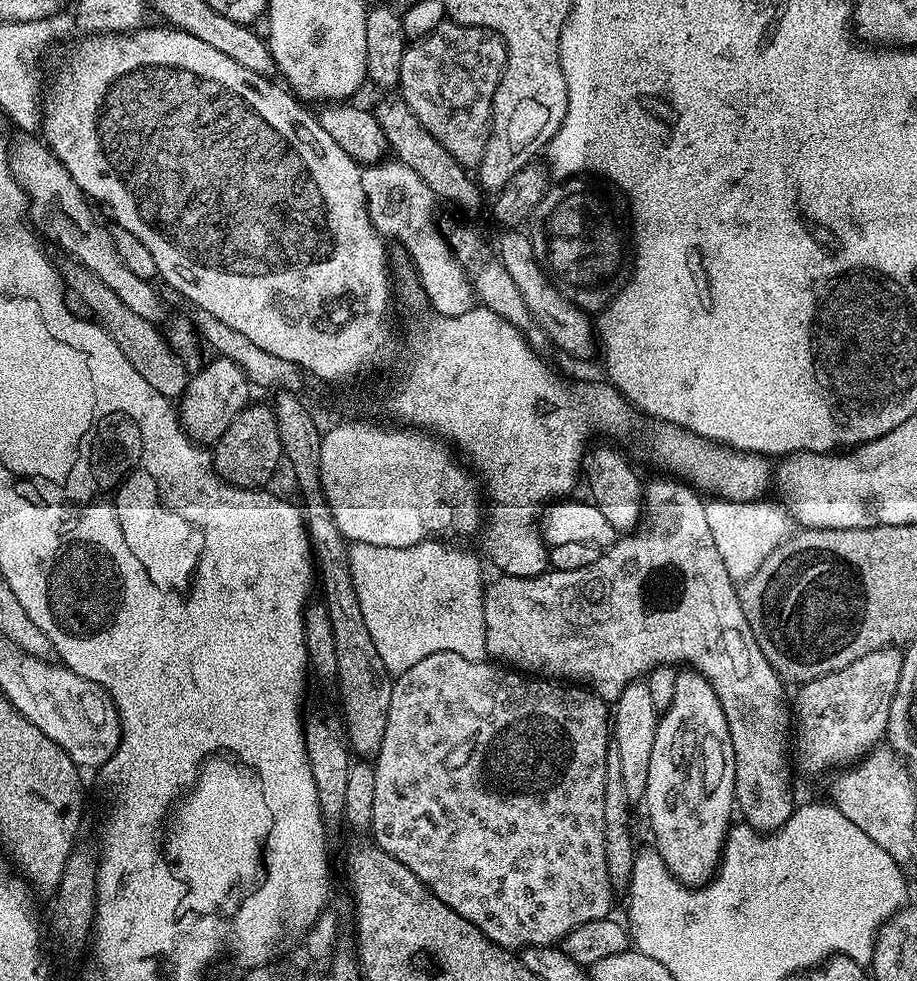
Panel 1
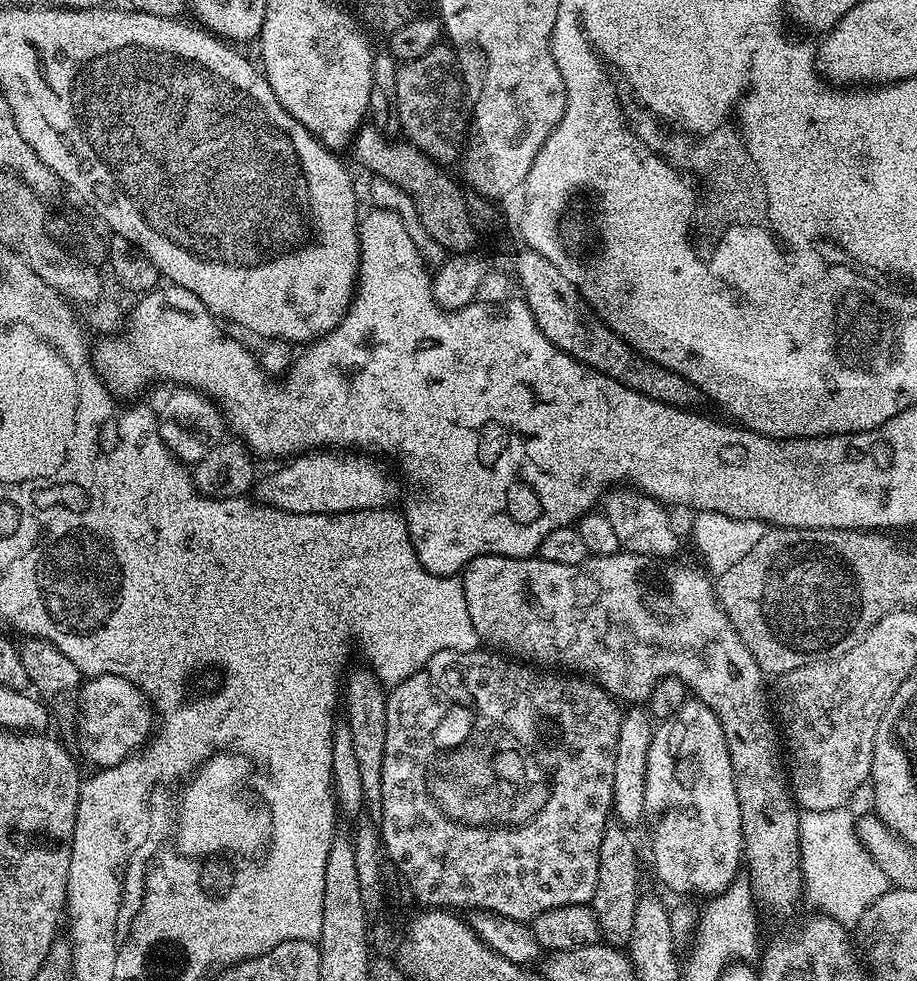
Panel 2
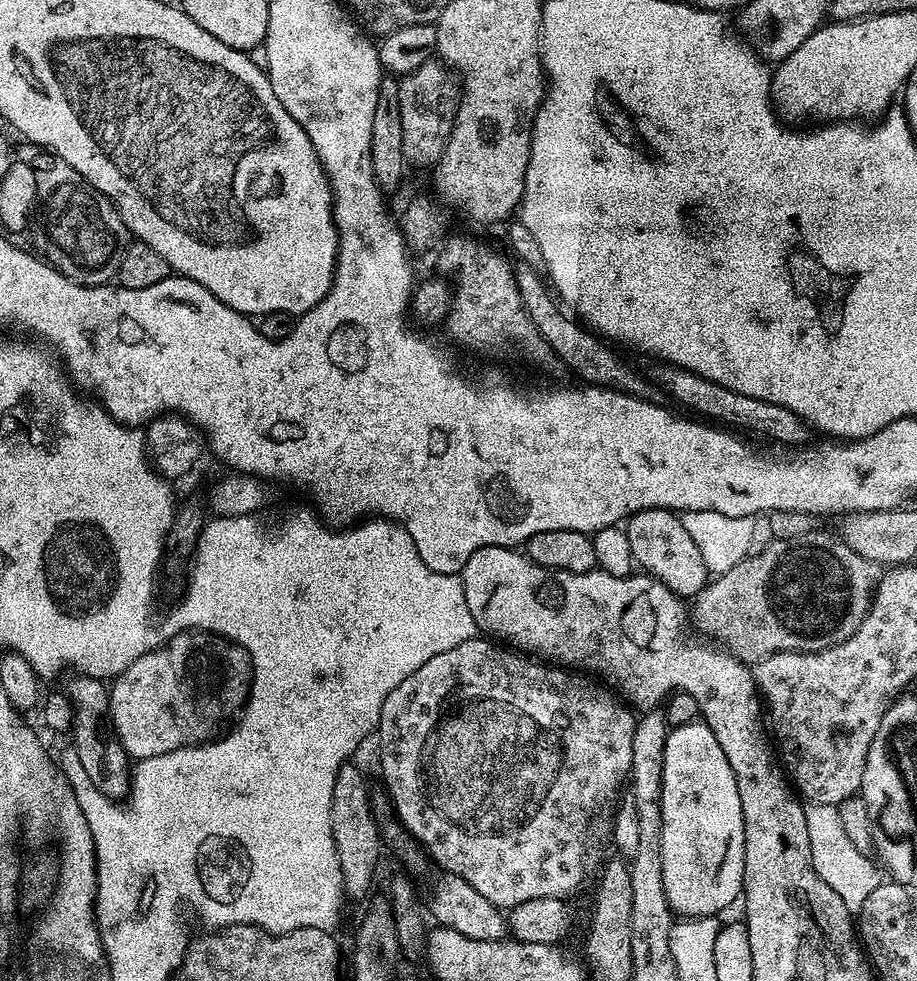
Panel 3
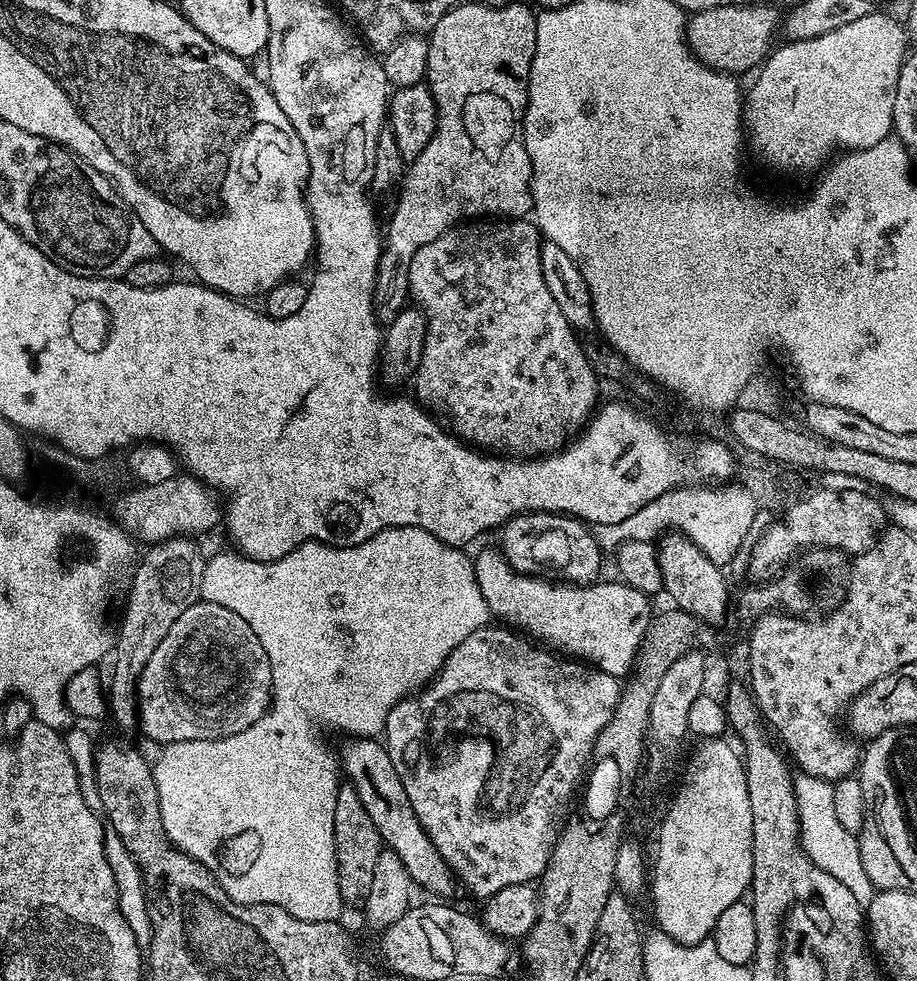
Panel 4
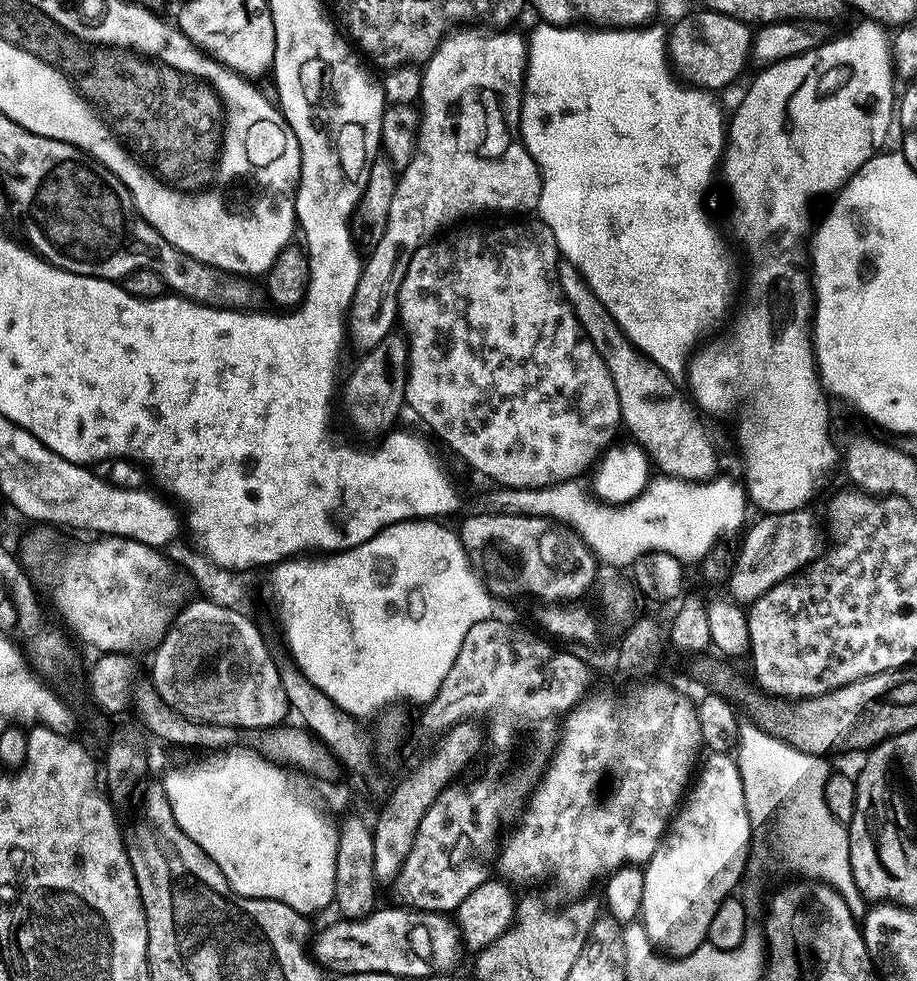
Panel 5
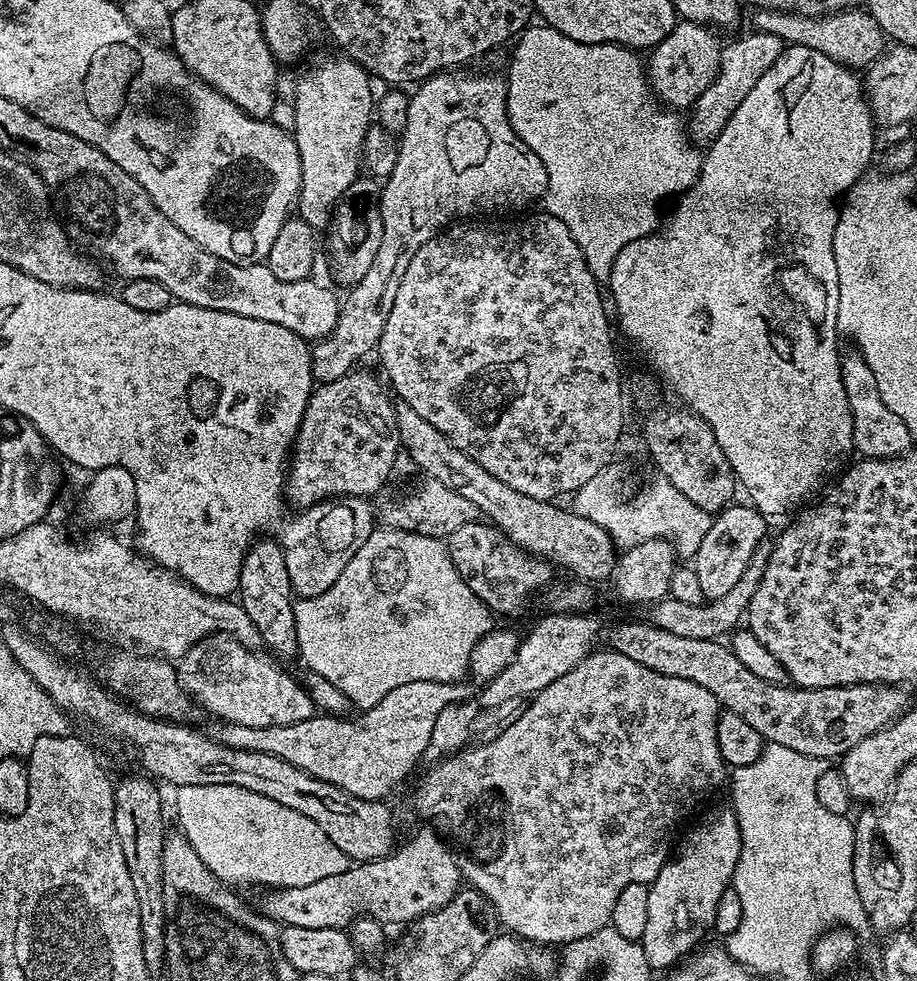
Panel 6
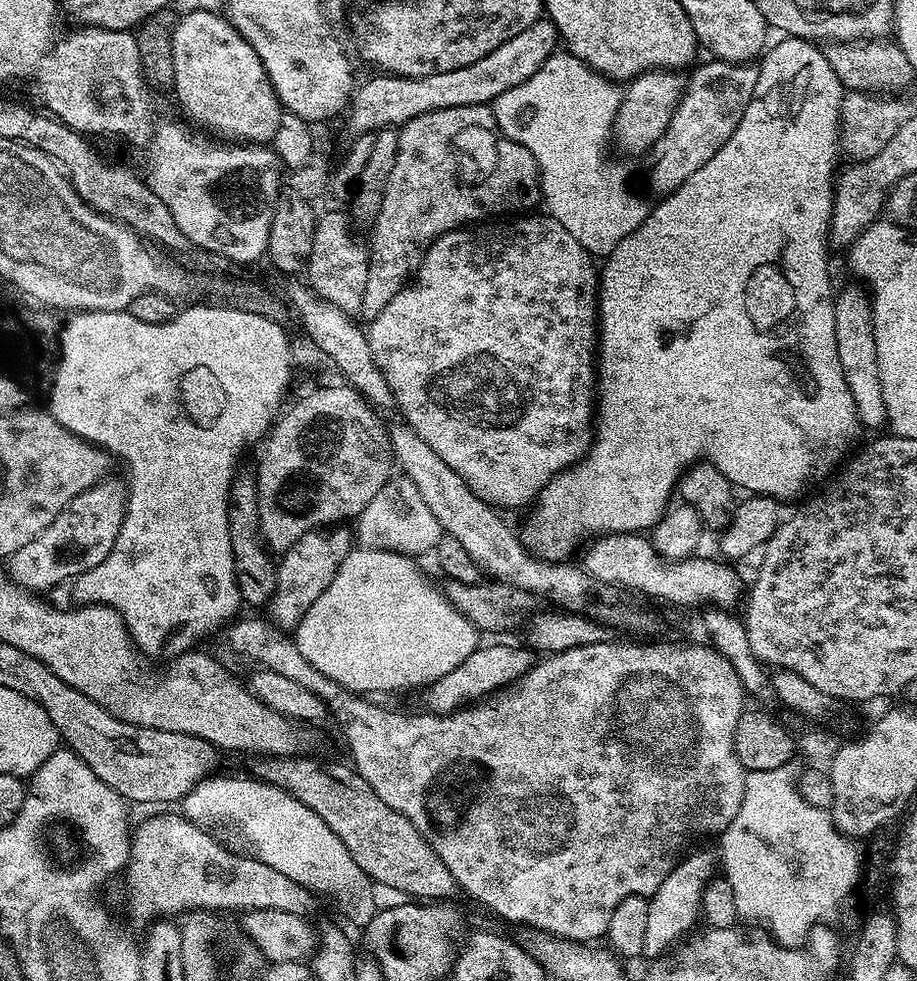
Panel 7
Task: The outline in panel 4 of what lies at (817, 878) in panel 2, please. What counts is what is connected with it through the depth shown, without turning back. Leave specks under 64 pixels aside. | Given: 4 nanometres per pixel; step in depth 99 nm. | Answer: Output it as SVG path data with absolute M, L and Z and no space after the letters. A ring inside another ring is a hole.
M797 775L794 780L796 792L796 809L799 812L800 847L808 859L818 865L823 872L838 878L850 894L854 894L857 904L867 906L874 895L870 878L862 870L862 858L857 837L851 832L842 830L838 818L834 815L834 794L831 785L825 780L813 776Z

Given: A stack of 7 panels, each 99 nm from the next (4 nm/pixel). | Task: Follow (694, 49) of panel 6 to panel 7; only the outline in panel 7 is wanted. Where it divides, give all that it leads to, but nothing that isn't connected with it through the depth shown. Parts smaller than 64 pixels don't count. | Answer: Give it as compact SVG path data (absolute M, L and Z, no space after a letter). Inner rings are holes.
M662 68L644 72L627 81L620 98L616 121L612 124L615 147L617 144L618 147L625 148L632 156L640 156L643 152L644 155L651 153L658 138L666 134L666 126L670 126L670 118L674 118L674 110L678 110L685 87L685 77L679 71Z

